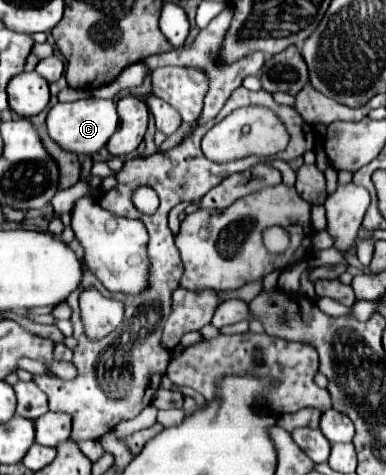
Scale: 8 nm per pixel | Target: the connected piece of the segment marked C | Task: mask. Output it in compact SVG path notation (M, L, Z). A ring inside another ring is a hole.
M87 97L73 103L57 103L55 107L51 107L47 115L49 137L61 149L77 153L77 155L95 155L101 147L105 147L109 137L115 133L117 125L119 125L119 117L115 111L115 101L111 99Z

